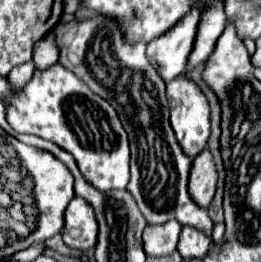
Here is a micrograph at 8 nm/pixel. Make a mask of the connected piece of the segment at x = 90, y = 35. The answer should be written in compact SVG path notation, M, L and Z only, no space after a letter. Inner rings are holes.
M93 17L83 23L59 23L55 29L59 45L59 63L73 71L89 89L105 97L117 111L131 147L131 181L127 191L135 197L139 211L149 225L161 225L171 219L193 227L211 239L213 223L205 209L197 207L187 193L191 159L181 153L169 125L169 103L165 83L145 57L145 45L125 45L121 31L105 17ZM99 43L99 47L97 47Z

